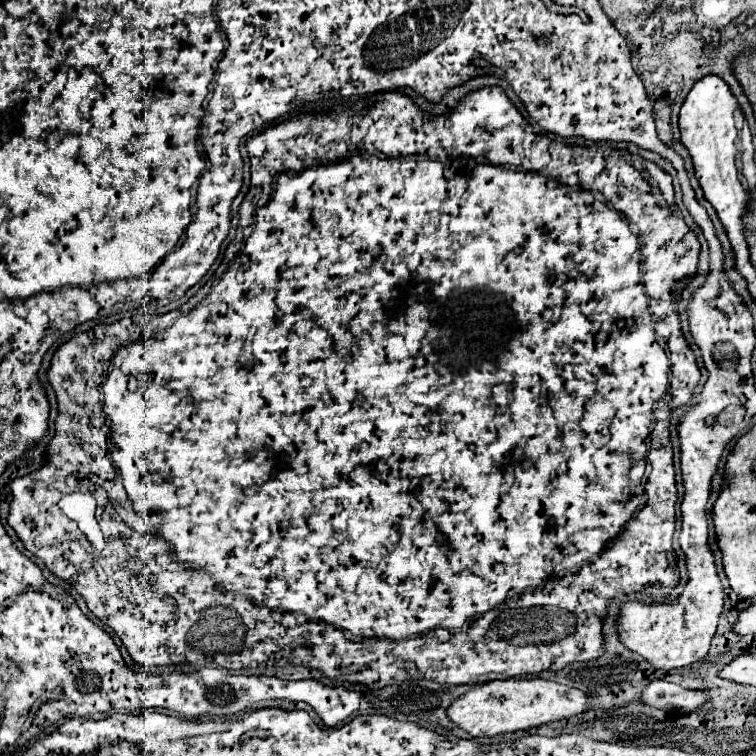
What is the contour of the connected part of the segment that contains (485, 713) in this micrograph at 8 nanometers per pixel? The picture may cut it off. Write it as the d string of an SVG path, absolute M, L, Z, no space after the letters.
M496 679L476 685L460 695L448 707L446 715L456 727L468 731L472 737L494 737L500 733L530 729L542 723L574 717L586 711L592 701L594 699L586 697L582 691L548 679Z

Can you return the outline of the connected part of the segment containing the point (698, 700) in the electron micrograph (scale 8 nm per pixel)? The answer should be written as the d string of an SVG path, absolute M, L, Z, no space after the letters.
M664 679L648 683L644 689L644 703L658 707L658 709L684 709L694 711L704 705L706 691L688 691L676 683L668 683Z

